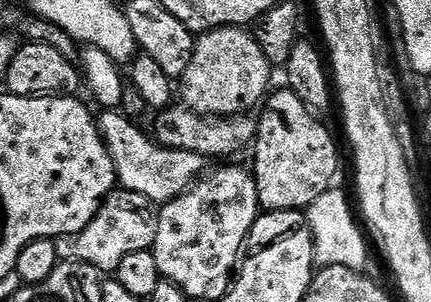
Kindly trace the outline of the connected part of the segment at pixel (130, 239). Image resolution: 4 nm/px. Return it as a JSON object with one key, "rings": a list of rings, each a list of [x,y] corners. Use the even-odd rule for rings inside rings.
{"rings":[[[113,190],[86,229],[74,236],[62,235],[56,240],[58,257],[62,261],[89,263],[101,273],[115,273],[118,265],[122,265],[122,260],[130,257],[130,253],[151,251],[158,233],[157,214],[157,208],[146,197],[142,197],[142,193]]]}

